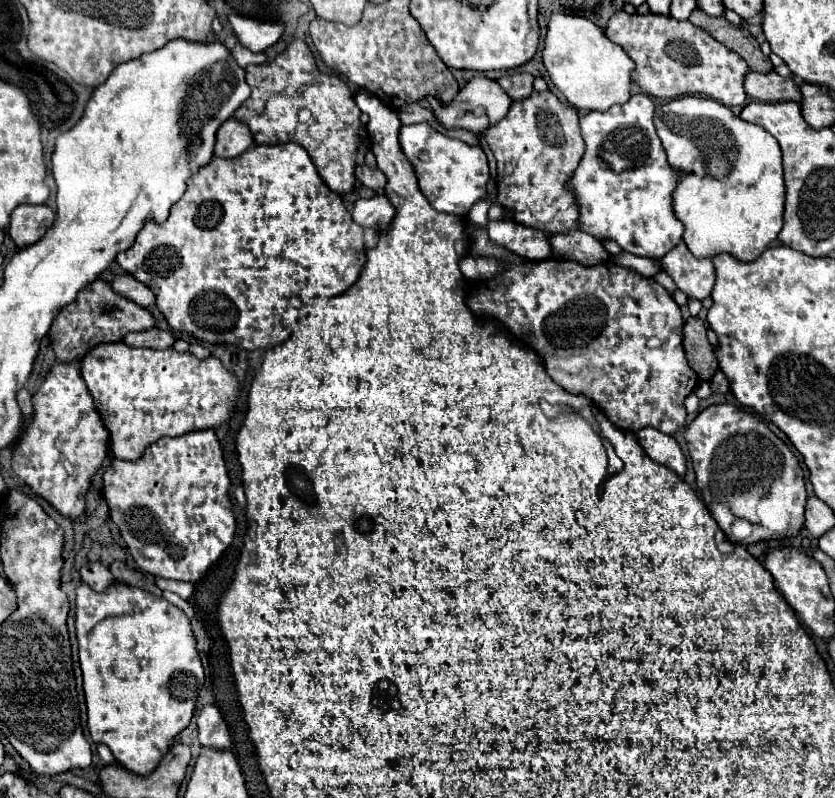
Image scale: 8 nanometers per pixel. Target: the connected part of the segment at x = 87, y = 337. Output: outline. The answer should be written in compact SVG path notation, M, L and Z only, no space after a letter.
M94 280L78 294L78 298L72 304L62 308L62 312L58 314L58 324L50 328L50 340L52 340L52 350L56 354L56 360L70 364L82 358L94 344L118 342L128 332L148 330L152 326L154 326L154 318L148 310L112 292L112 286L108 282Z

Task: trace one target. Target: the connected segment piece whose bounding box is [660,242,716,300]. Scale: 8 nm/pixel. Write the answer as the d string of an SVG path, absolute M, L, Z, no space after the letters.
M682 242L660 260L660 266L688 298L704 300L710 296L716 280L712 260L696 260Z

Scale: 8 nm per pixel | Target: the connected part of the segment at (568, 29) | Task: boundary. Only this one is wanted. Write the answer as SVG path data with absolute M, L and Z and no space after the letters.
M552 14L544 38L542 64L556 88L576 110L606 112L610 106L630 100L630 74L634 70L634 62L628 58L624 48L608 40L604 30L588 18Z

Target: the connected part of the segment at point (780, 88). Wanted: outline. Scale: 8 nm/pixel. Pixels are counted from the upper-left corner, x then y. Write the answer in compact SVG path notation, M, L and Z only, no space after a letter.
M748 72L744 88L750 98L760 102L784 102L784 100L800 102L802 98L796 80L792 76L782 78L776 72L768 72L768 74Z

